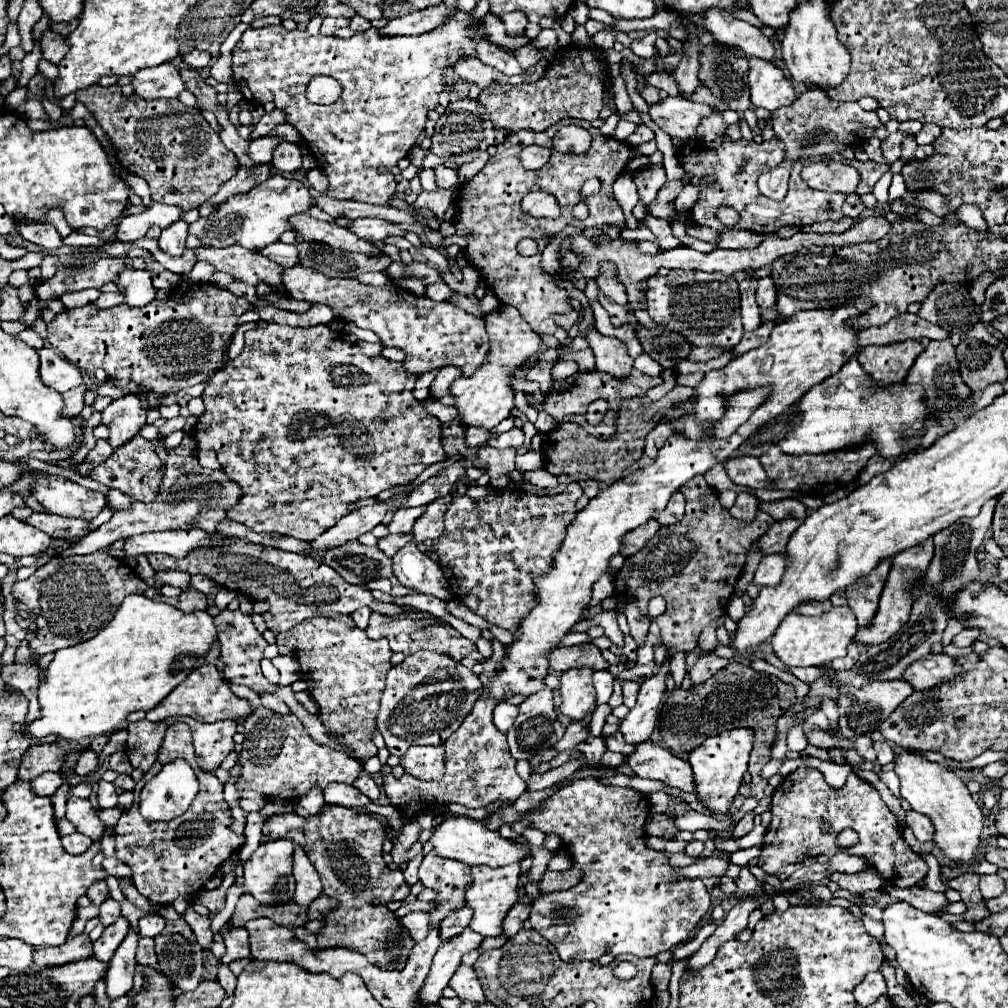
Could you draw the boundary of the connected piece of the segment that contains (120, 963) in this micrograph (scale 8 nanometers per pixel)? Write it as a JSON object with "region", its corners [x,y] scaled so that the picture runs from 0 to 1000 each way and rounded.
{"region":[[[128,919],[128,925],[120,938],[116,940],[112,952],[108,954],[108,962],[104,968],[106,974],[106,986],[110,992],[124,988],[132,980],[132,966],[134,966],[134,940],[136,940],[138,927]]]}

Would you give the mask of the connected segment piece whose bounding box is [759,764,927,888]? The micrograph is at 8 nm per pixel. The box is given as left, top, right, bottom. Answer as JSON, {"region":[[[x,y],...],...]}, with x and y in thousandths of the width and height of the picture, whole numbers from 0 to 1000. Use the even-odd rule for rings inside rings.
{"region":[[[795,758],[769,784],[765,808],[767,813],[761,819],[757,843],[753,849],[753,859],[765,869],[771,867],[777,859],[793,857],[801,851],[809,851],[814,847],[826,849],[832,843],[828,831],[838,821],[848,823],[854,831],[854,835],[844,839],[844,847],[860,851],[860,855],[868,859],[872,867],[884,877],[900,881],[908,879],[920,869],[918,853],[900,839],[886,806],[878,800],[872,786],[864,778],[854,774],[850,768],[842,768],[840,778],[834,784],[826,784],[820,780],[813,764]],[[816,813],[824,817],[824,823],[818,827],[814,825]]]}

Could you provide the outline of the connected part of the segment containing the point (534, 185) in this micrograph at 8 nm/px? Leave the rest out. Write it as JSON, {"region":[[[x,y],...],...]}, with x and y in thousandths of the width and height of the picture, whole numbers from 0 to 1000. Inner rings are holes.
{"region":[[[545,127],[541,131],[515,129],[505,133],[503,139],[493,145],[493,153],[485,157],[481,167],[469,179],[465,179],[465,183],[461,185],[461,190],[453,196],[451,226],[453,226],[453,232],[461,234],[465,240],[463,244],[465,262],[469,262],[475,268],[475,272],[479,274],[479,280],[495,296],[495,300],[511,304],[533,331],[549,331],[555,337],[555,341],[561,343],[561,341],[566,341],[566,335],[563,333],[563,327],[555,325],[549,319],[549,312],[563,312],[568,306],[563,300],[564,296],[563,290],[553,286],[549,274],[537,266],[539,238],[543,234],[551,234],[563,222],[568,222],[574,226],[582,226],[582,224],[596,226],[598,222],[620,224],[616,204],[608,198],[608,181],[618,171],[622,161],[630,155],[630,149],[624,143],[614,141],[610,137],[602,137],[592,129],[592,133],[588,133],[586,147],[580,153],[557,153],[549,149],[545,161],[537,169],[521,169],[515,161],[515,151],[525,143],[539,143],[547,147],[547,139],[551,131],[553,129]],[[584,177],[592,177],[596,181],[596,188],[588,194],[578,196],[576,185]],[[531,188],[545,190],[553,196],[557,204],[557,214],[553,218],[531,216],[517,208],[519,194]],[[572,200],[580,200],[584,206],[584,214],[580,216],[580,220],[570,218],[566,212]],[[517,236],[529,236],[535,242],[535,250],[527,256],[515,254],[511,244]]]}

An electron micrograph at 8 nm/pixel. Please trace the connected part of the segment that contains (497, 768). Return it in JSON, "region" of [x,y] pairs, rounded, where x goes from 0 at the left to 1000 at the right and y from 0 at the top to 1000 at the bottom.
{"region":[[[479,687],[457,722],[441,736],[443,766],[436,776],[422,776],[408,768],[400,768],[398,772],[392,772],[390,768],[380,770],[380,782],[386,798],[392,800],[400,812],[408,813],[422,804],[443,800],[447,796],[455,796],[463,802],[479,802],[491,794],[513,794],[523,784],[523,778],[511,764],[511,752],[505,748],[501,728],[489,720],[491,698],[493,696],[489,696],[489,692],[481,692]]]}

